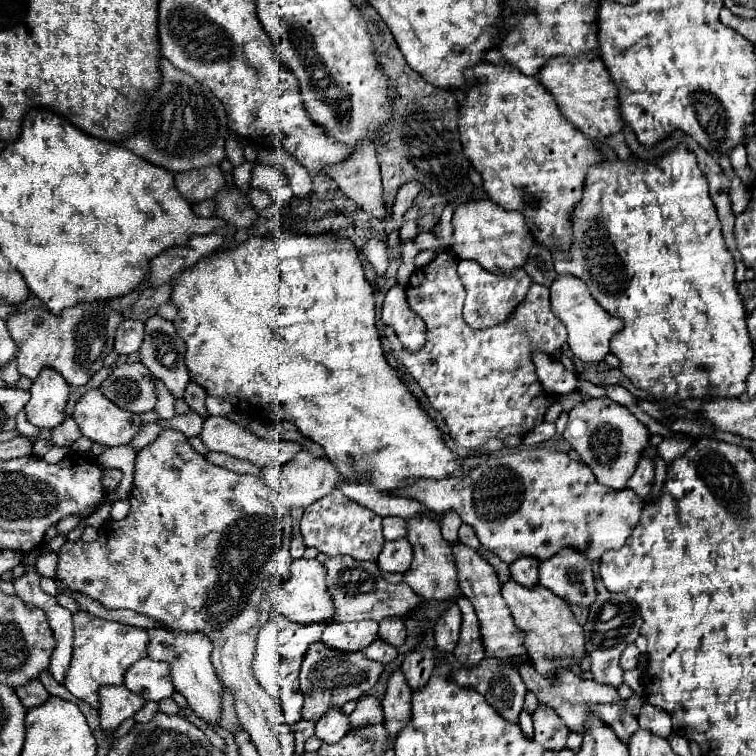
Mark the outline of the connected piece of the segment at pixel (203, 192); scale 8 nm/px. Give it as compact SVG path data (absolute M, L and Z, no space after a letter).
M207 166L201 170L177 174L175 186L179 194L193 204L193 202L201 202L207 198L215 198L215 194L225 186L225 178L219 166Z

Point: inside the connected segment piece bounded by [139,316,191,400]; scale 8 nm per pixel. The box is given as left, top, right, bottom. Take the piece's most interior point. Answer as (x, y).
(163, 352)

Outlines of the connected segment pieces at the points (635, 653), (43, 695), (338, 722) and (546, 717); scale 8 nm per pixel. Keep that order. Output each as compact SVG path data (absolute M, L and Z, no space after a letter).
M629 644L621 656L621 668L623 670L635 670L639 664L639 650L635 644Z
M31 680L27 686L15 688L15 692L17 692L17 696L21 698L21 702L23 702L25 708L41 706L41 704L49 698L49 692L45 690L45 686L43 686L39 680Z
M331 708L323 714L323 718L317 722L315 736L323 742L339 742L347 732L351 730L349 716L341 708Z
M539 706L533 712L533 724L535 724L535 740L545 750L561 750L567 746L569 728L561 722L561 718L555 716L553 710Z

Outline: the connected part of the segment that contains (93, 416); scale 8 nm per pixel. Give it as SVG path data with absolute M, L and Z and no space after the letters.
M97 388L89 390L77 402L73 420L85 438L107 448L129 444L143 426L139 414L113 406L113 402L109 402Z

